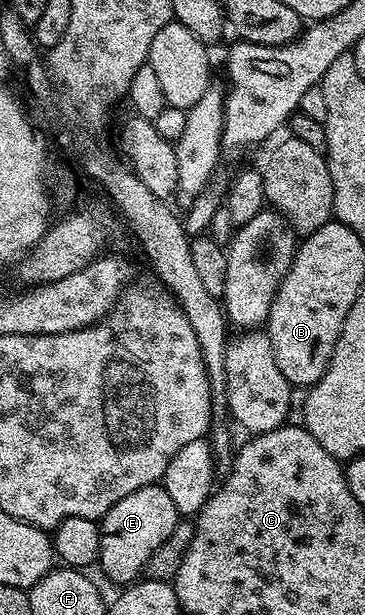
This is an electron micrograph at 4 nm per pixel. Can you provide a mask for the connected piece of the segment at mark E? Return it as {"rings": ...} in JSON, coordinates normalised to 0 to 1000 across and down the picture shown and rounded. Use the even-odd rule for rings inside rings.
{"rings":[[[447,787],[403,789],[345,811],[323,811],[290,837],[271,842],[274,855],[274,909],[277,925],[318,954],[348,954],[392,933],[400,915],[455,876],[466,876],[466,863],[477,863],[482,849],[499,836],[477,824],[466,805],[455,805]]]}

